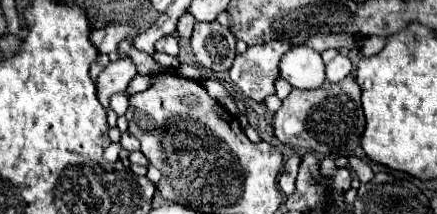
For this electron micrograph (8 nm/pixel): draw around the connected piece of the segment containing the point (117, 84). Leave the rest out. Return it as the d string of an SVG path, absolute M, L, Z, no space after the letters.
M120 57L118 61L110 63L98 77L96 85L98 85L98 99L104 105L104 109L108 111L109 127L116 127L118 116L108 105L108 99L112 93L116 91L124 91L128 87L128 83L138 75L136 65L130 57Z

